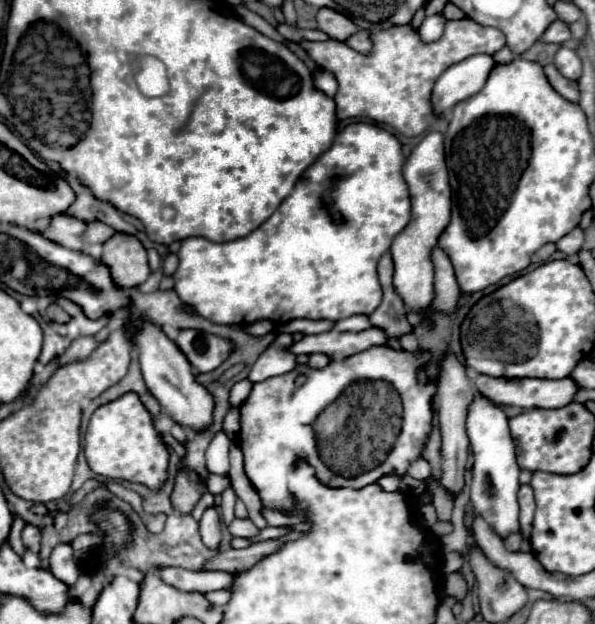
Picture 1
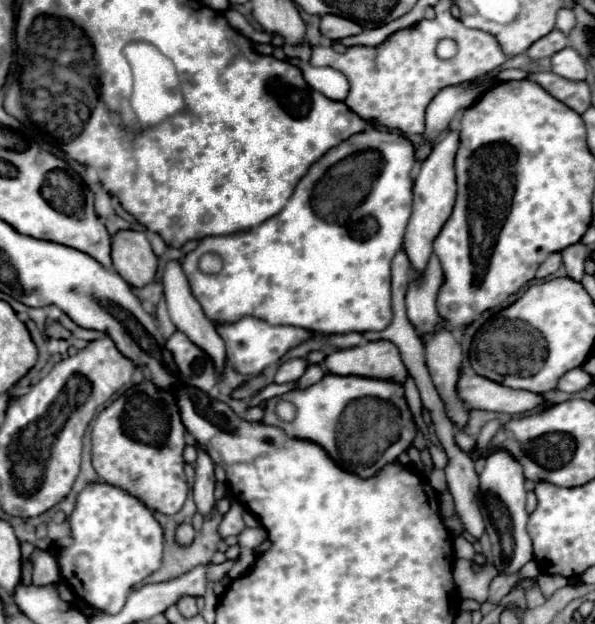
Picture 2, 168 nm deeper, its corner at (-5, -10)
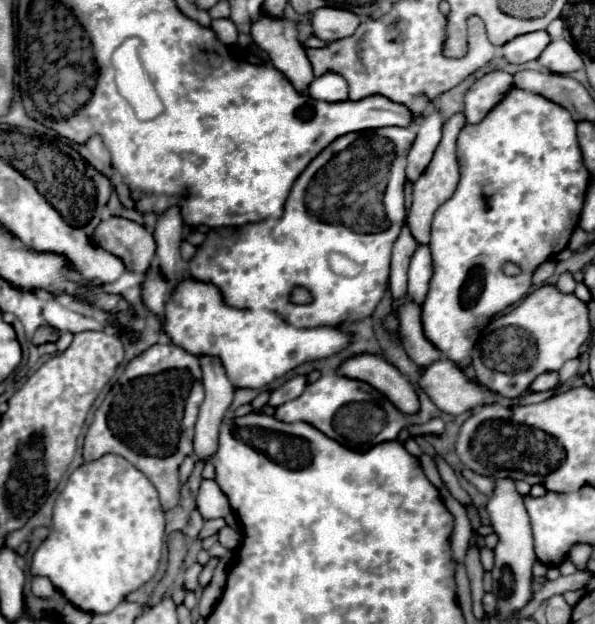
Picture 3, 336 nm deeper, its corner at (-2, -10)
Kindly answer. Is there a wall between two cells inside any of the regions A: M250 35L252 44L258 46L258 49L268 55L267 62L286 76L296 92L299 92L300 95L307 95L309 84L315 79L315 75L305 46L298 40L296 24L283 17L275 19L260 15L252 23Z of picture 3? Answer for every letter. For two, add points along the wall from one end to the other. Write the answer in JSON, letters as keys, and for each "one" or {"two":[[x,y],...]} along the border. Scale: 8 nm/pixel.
{"A":"one"}

